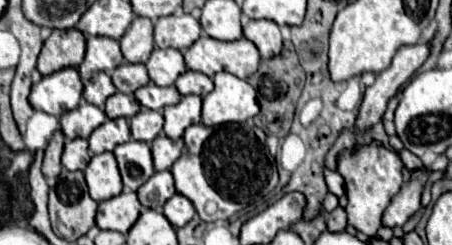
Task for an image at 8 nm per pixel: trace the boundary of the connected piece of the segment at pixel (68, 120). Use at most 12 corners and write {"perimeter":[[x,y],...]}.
{"perimeter":[[81,100],[65,112],[61,130],[67,138],[89,138],[107,116]]}

